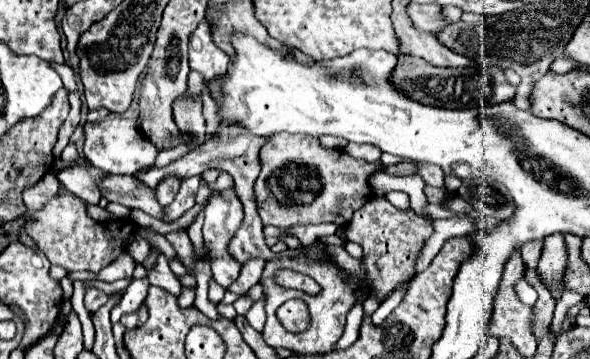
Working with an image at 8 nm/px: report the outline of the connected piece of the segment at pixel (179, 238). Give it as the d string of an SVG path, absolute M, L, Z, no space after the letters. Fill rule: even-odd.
M188 228L176 232L171 232L165 235L165 237L175 249L183 264L190 268L192 275L195 276L196 261L194 260L193 246L188 237L187 230Z

